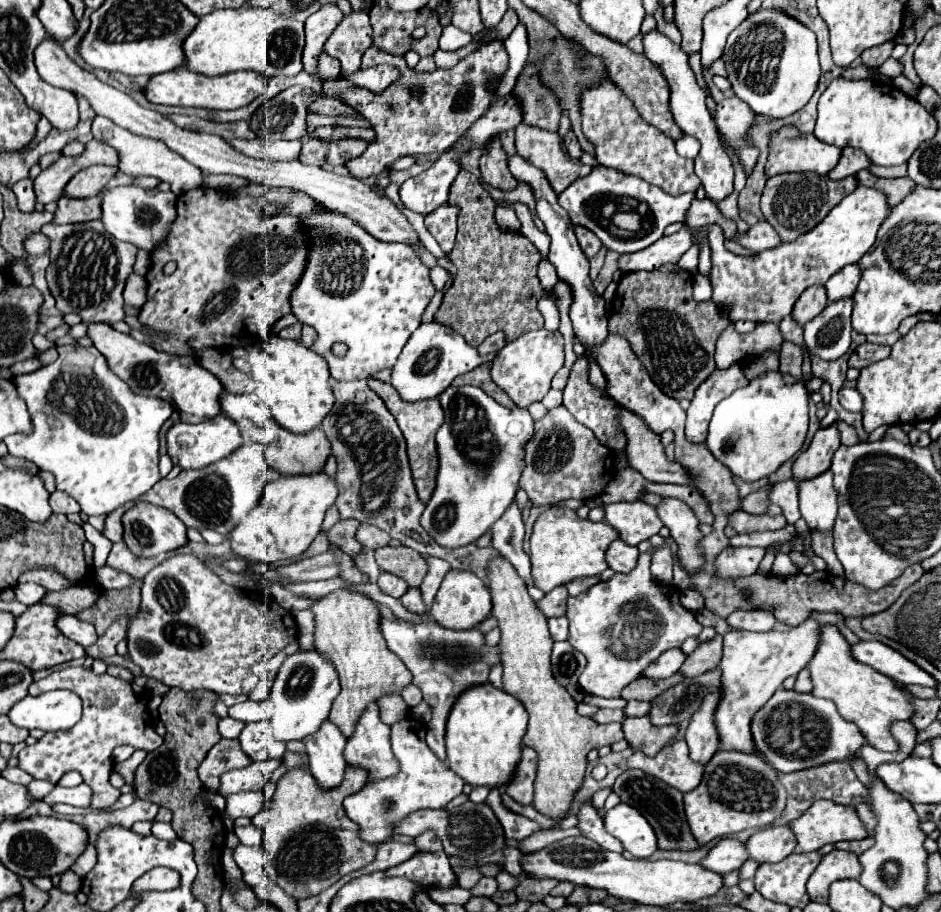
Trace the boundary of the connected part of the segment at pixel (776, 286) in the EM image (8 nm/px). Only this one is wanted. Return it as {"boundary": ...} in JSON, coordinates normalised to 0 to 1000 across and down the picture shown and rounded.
{"boundary":[[[912,204],[865,252],[844,265],[833,265],[827,272],[806,276],[799,283],[774,276],[769,270],[767,251],[757,247],[752,250],[757,270],[757,331],[765,338],[765,344],[778,353],[799,351],[803,355],[829,355],[829,351],[842,342],[846,329],[859,314],[876,311],[895,292],[910,289],[927,272],[931,257],[944,235],[946,226],[937,211]]]}

